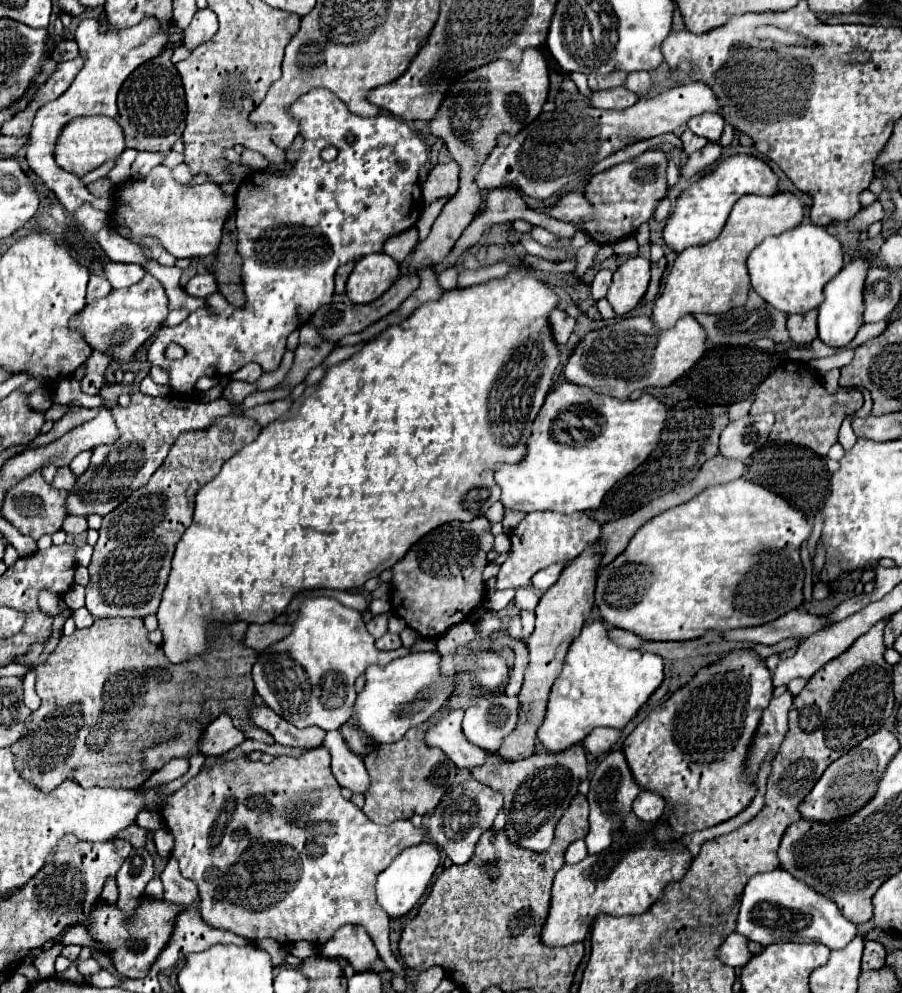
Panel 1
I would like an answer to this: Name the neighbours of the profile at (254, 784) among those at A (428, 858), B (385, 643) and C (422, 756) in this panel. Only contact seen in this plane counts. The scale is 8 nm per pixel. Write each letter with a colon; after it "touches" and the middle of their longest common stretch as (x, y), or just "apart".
A: touches (383, 870)
B: apart
C: touches (380, 823)

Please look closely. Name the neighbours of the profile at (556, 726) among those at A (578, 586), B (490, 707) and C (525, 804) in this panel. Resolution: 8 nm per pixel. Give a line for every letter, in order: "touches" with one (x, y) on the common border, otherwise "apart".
A: touches (555, 680)
B: apart
C: touches (567, 748)

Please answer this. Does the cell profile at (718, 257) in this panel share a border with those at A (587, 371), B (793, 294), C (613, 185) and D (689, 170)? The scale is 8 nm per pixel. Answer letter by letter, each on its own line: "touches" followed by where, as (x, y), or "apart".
A: touches (670, 327)
B: touches (760, 243)
C: apart
D: apart

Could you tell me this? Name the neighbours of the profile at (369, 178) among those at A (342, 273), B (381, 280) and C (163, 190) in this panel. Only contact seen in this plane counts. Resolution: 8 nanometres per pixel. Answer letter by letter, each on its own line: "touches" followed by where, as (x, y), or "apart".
A: touches (335, 272)
B: touches (367, 255)
C: touches (235, 203)

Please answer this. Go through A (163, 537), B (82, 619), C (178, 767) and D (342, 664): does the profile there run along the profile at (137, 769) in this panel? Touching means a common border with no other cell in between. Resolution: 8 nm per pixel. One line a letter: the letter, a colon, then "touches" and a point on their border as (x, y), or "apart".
A: touches (119, 616)
B: touches (87, 627)
C: touches (146, 781)
D: touches (251, 673)

